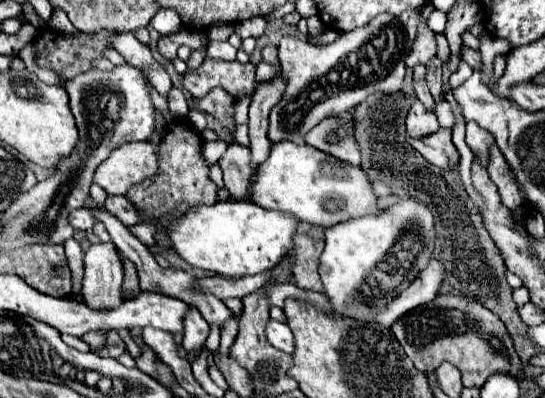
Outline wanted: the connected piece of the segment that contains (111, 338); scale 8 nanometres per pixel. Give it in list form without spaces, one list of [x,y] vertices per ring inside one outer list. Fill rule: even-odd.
[[[107,331],[105,345],[101,349],[93,349],[93,353],[99,357],[115,357],[115,359],[121,357],[125,351],[127,351],[127,347],[117,331]]]

